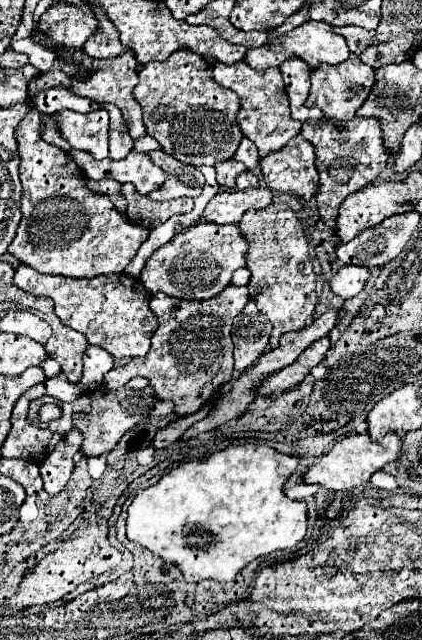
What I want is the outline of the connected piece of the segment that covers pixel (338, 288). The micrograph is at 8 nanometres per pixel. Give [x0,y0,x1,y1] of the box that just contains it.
[329,265,369,299]

